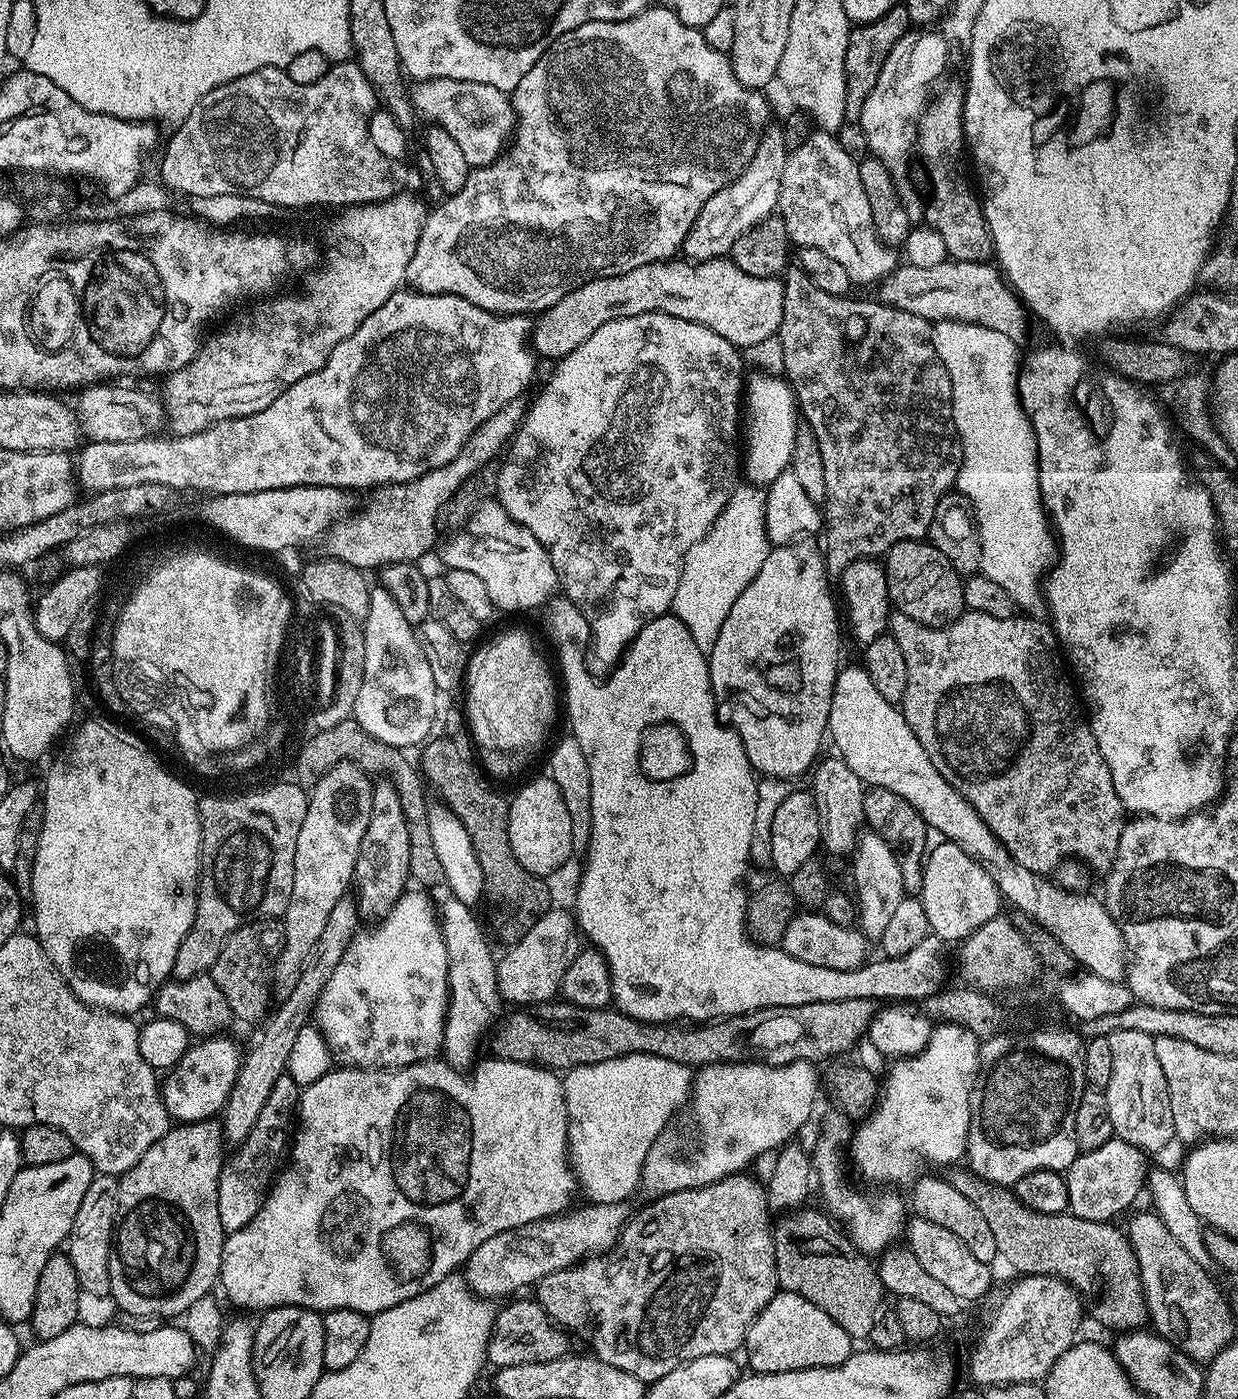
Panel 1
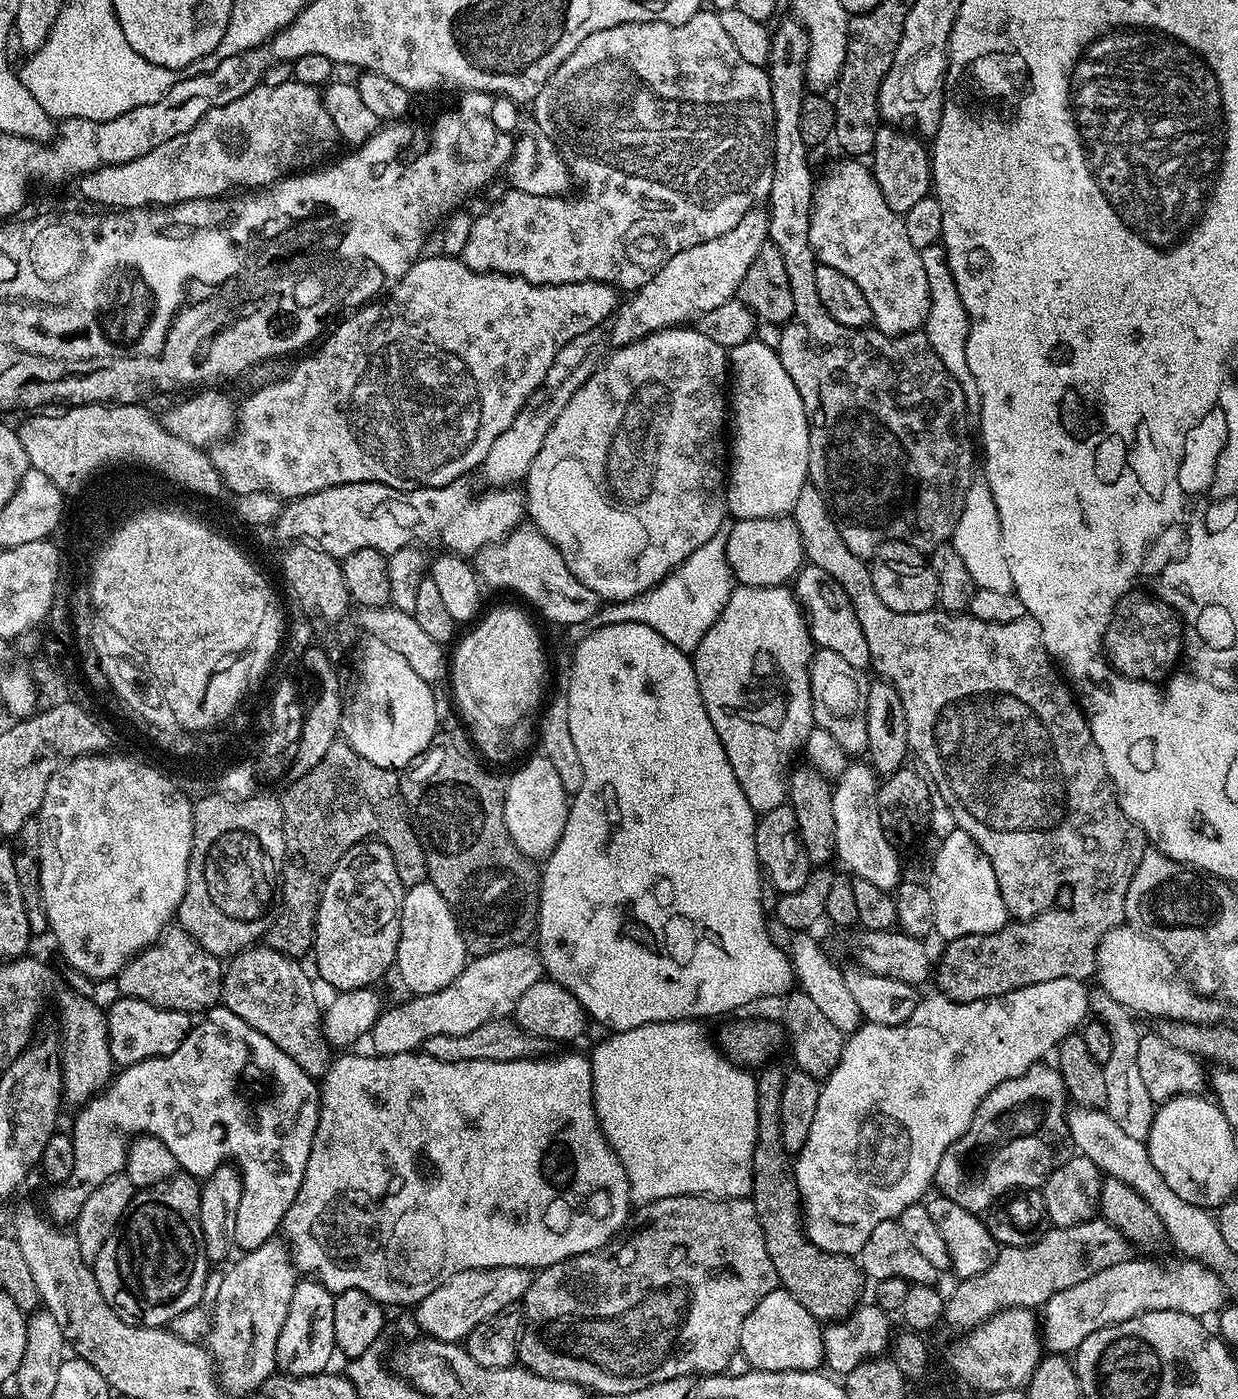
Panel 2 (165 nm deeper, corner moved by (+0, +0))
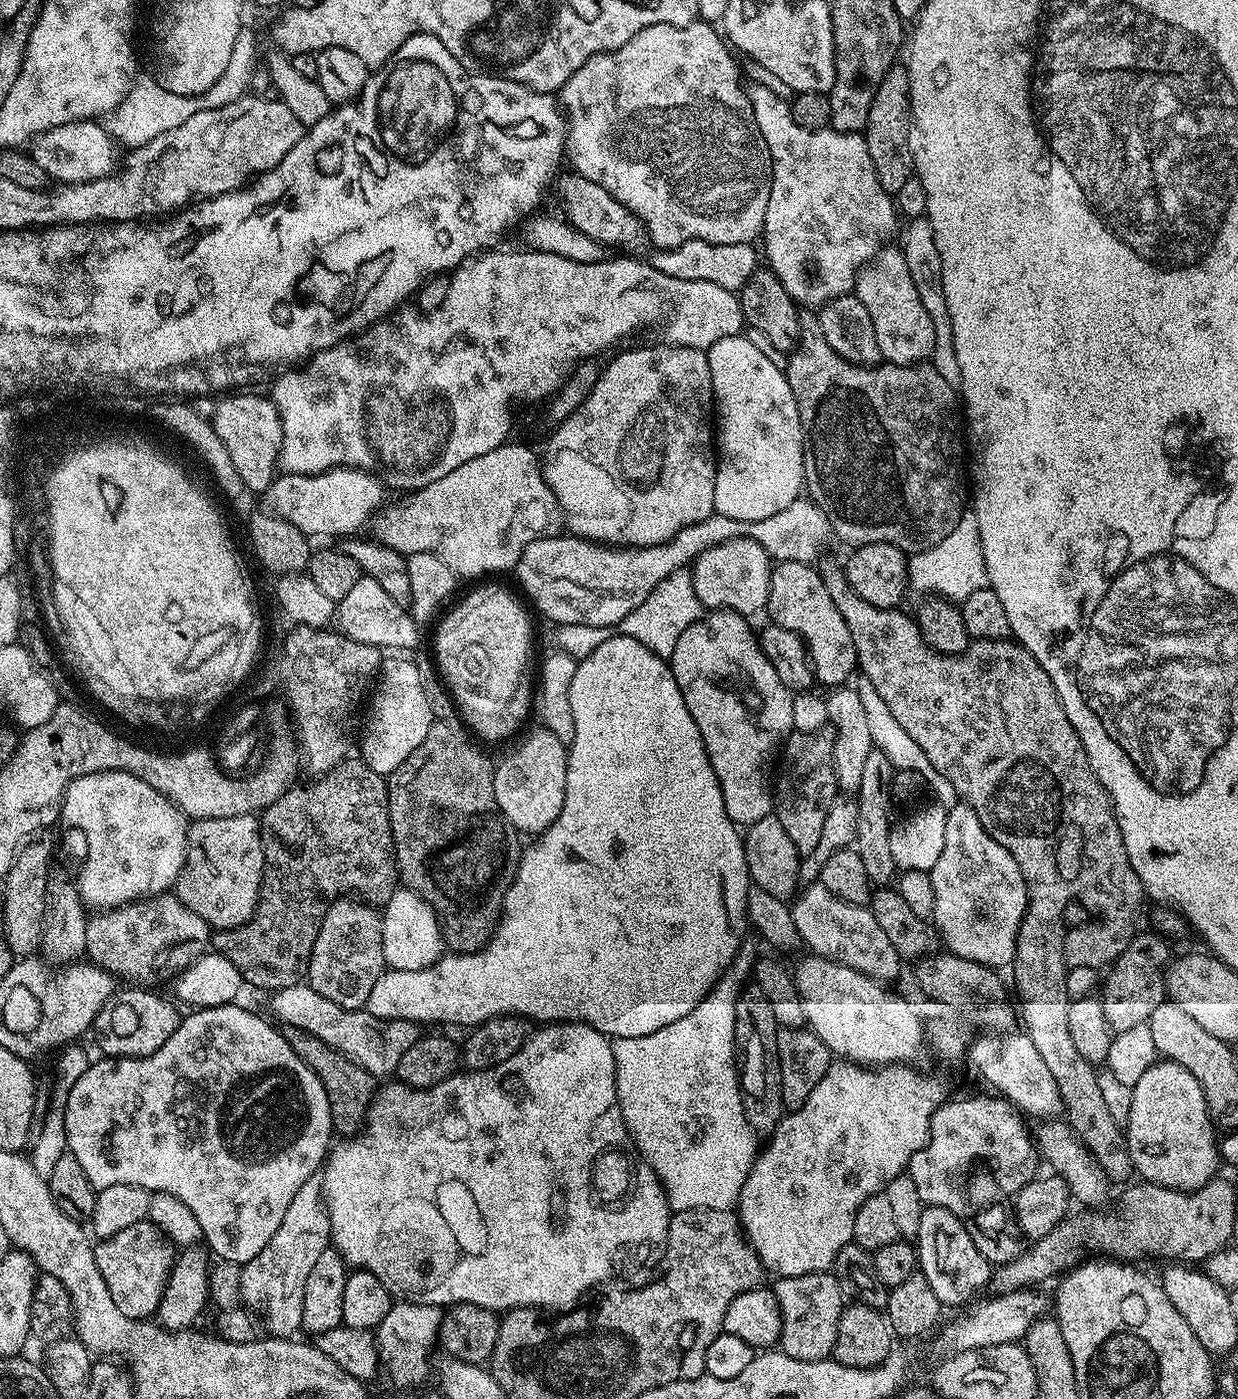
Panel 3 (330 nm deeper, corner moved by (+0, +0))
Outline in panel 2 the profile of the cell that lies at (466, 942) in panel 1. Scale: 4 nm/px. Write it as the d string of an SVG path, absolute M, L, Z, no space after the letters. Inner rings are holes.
M431 882L407 889L402 902L400 941L394 968L400 971L400 980L409 988L409 993L412 996L425 996L450 986L469 959L460 925L456 923L456 916L446 898L438 894Z

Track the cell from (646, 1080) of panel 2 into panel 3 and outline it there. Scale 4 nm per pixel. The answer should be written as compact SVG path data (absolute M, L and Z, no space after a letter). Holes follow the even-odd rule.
M748 942L741 943L740 951L723 976L708 991L704 1000L698 1002L690 1014L686 1014L686 1018L670 1022L670 1026L662 1026L662 1030L654 1030L654 1034L612 1040L620 1113L628 1128L628 1135L636 1145L639 1159L645 1160L654 1170L673 1213L695 1208L731 1209L739 1201L748 1169L758 1155L758 1136L750 1122L746 1122L744 1113L736 1051L736 1000L757 959L755 946Z

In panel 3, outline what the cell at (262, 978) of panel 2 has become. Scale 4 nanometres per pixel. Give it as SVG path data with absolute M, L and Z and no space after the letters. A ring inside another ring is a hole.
M292 1030L287 1033L287 1037L289 1046L296 1051L298 1058L306 1062L306 1066L313 1068L316 1077L322 1082L330 1102L333 1129L344 1138L356 1135L367 1121L368 1108L378 1091L377 1081L365 1068L360 1068L353 1060L347 1060L342 1053L335 1052L308 1032Z

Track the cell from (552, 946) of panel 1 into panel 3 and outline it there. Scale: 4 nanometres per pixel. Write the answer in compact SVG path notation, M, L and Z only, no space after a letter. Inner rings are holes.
M307 982L271 993L270 999L272 1012L281 1025L289 1024L289 1029L310 1033L314 1039L342 1053L347 1060L365 1068L373 1078L391 1077L398 1066L398 1058L402 1058L402 1054L406 1054L406 1050L410 1050L410 1046L414 1046L422 1035L421 1025L411 1024L408 1020L379 1020L366 1010L338 1006L330 1002L330 998L322 998L322 994L318 994Z

